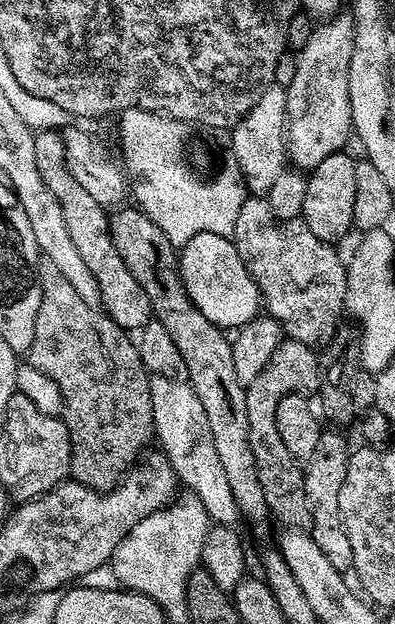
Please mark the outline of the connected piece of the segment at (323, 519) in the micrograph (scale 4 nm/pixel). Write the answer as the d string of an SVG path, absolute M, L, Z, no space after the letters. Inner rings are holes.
M334 429L323 430L318 444L311 457L305 462L303 487L306 489L307 505L311 511L312 536L318 549L322 550L336 569L342 573L349 572L353 565L353 549L350 537L346 533L339 508L338 493L341 492L342 482L346 479L346 465L349 464L350 446L348 447L341 432Z

